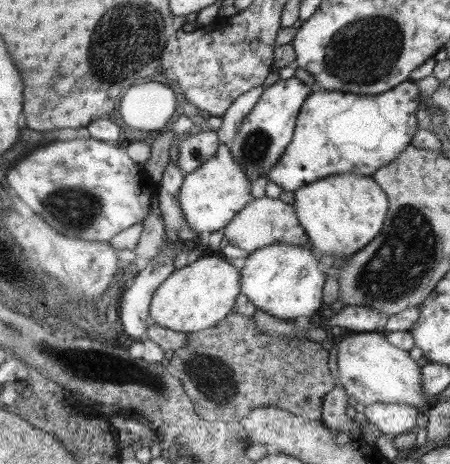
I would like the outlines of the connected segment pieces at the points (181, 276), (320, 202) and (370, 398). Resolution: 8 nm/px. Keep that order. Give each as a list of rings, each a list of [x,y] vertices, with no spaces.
[[[218,254],[216,256],[206,255],[200,257],[191,265],[175,269],[175,271],[156,289],[149,307],[149,316],[154,324],[168,328],[174,332],[192,333],[200,332],[216,326],[223,320],[235,306],[238,296],[241,294],[240,275],[230,261]]]
[[[340,173],[299,188],[294,194],[294,208],[312,248],[319,254],[350,258],[370,244],[382,230],[388,197],[371,176]]]
[[[366,332],[350,334],[349,339],[338,339],[338,378],[346,394],[351,398],[350,404],[363,404],[365,407],[380,402],[380,404],[406,404],[414,408],[432,406],[434,401],[428,400],[422,387],[420,364],[410,357],[409,351],[400,349],[388,342],[384,334]]]

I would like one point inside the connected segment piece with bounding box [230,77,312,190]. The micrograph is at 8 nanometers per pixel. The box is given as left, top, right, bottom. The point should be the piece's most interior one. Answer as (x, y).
(266, 131)

